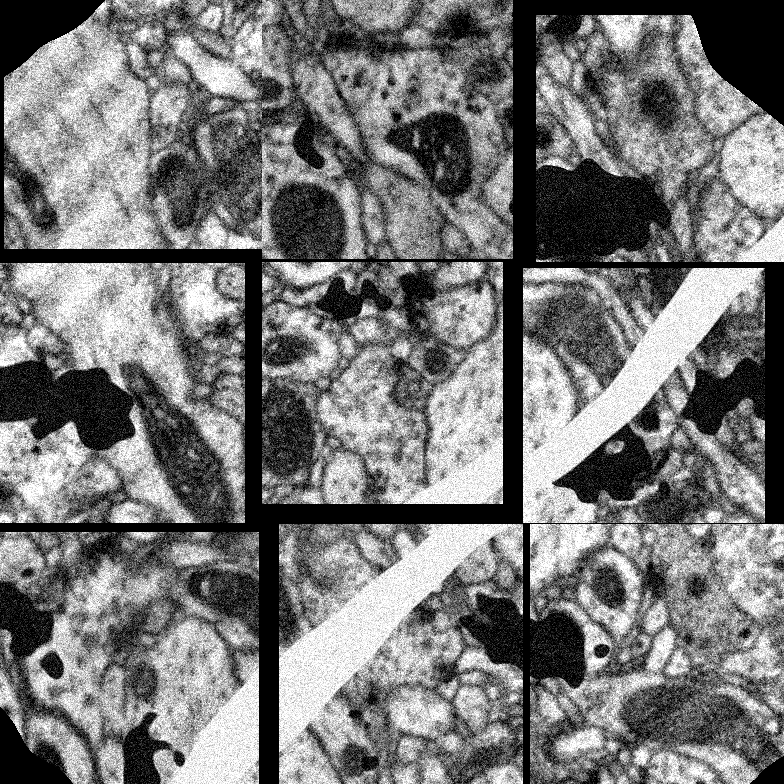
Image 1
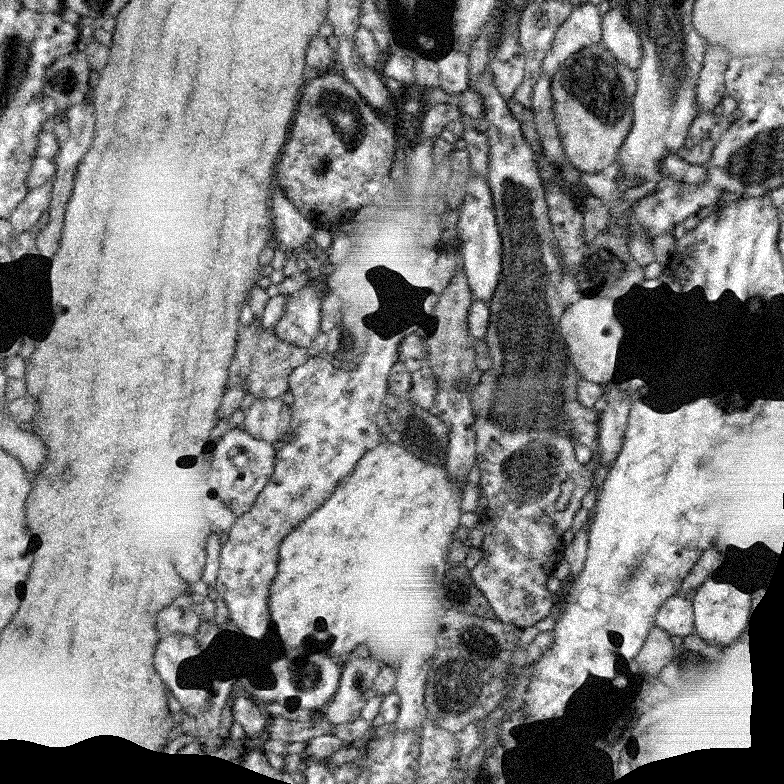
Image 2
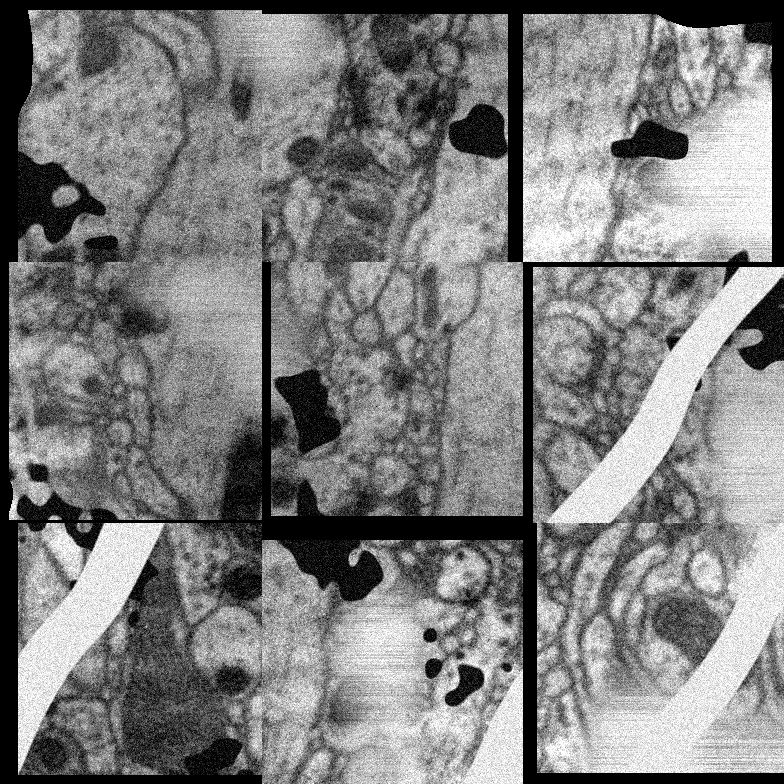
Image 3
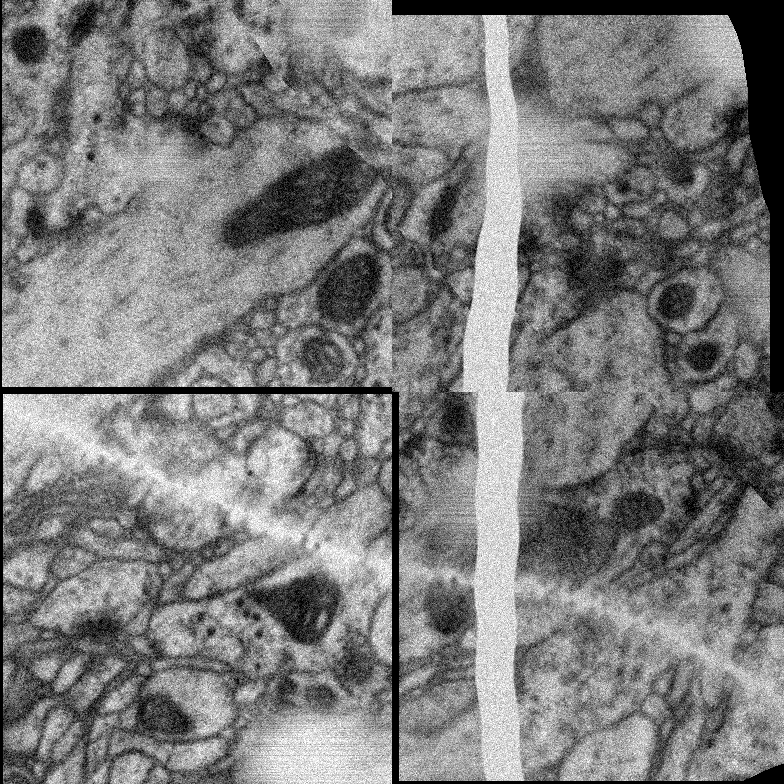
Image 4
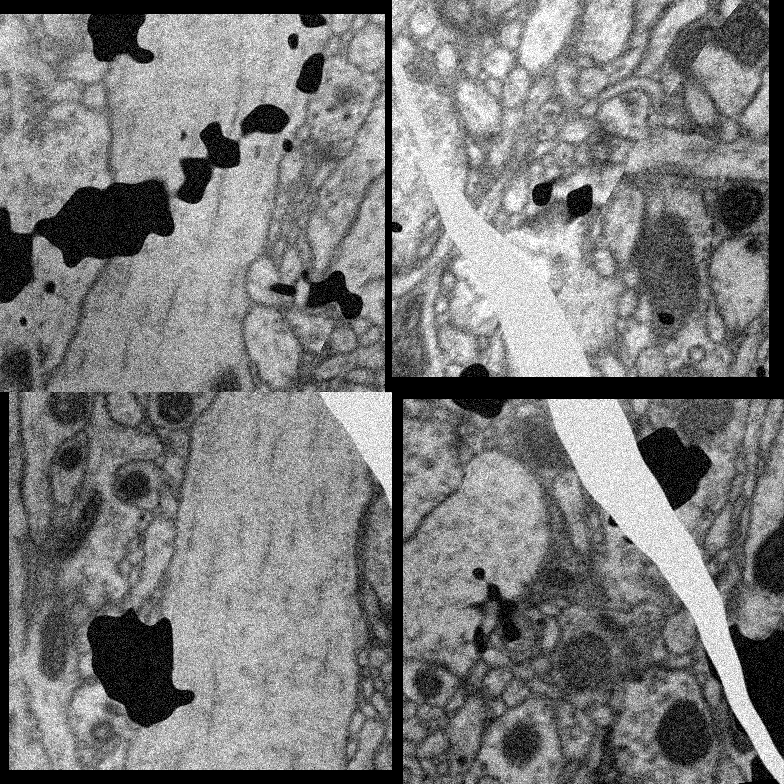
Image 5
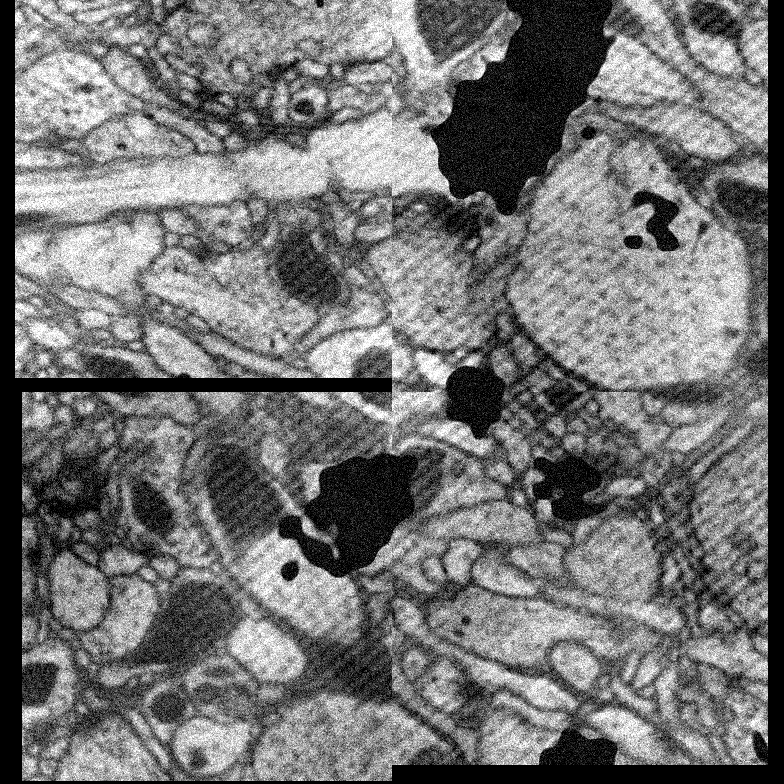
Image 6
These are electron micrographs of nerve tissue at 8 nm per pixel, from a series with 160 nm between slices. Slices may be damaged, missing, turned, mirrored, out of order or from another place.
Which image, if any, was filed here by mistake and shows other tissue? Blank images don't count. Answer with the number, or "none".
6

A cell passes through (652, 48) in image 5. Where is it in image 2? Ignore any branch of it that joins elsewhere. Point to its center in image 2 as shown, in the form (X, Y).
(584, 29)

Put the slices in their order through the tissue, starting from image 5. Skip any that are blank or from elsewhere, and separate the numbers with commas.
5, 2, 3, 4, 1

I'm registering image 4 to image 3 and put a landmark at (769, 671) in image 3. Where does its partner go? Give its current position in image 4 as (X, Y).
(223, 753)

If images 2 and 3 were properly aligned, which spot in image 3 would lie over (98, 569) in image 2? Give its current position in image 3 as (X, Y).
(240, 138)

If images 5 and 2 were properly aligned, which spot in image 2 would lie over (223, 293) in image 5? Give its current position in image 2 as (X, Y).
(142, 639)

